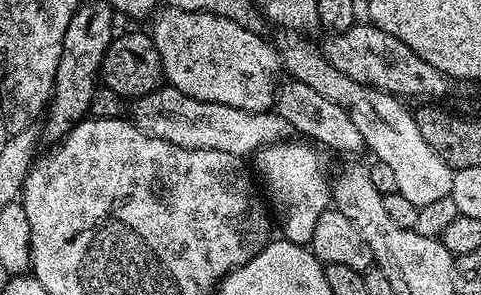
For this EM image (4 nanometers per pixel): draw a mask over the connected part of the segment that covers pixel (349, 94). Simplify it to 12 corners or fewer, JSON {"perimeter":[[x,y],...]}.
{"perimeter":[[318,44],[279,54],[335,101],[419,208],[450,197],[453,168],[398,96],[351,81]]}

